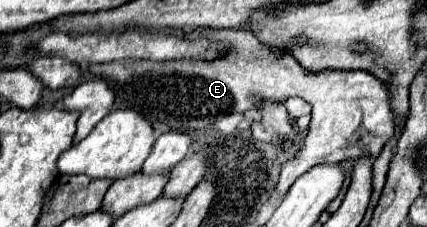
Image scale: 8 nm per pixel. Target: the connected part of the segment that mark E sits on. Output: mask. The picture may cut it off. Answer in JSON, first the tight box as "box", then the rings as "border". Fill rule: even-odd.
{"box":[89,29,401,195],"border":[[[193,29],[185,35],[187,39],[215,39],[229,43],[231,49],[227,49],[227,55],[221,53],[219,57],[207,61],[207,59],[179,59],[179,61],[149,61],[149,59],[127,59],[127,61],[111,61],[111,63],[91,63],[89,73],[99,79],[107,79],[111,89],[117,95],[117,101],[121,101],[125,107],[137,109],[147,119],[155,119],[159,123],[165,123],[171,131],[193,131],[207,127],[215,117],[227,115],[227,113],[245,113],[247,109],[253,109],[253,95],[281,101],[287,97],[301,97],[313,107],[313,119],[307,129],[307,135],[301,143],[299,153],[287,161],[281,169],[281,177],[277,183],[277,193],[285,195],[289,187],[295,183],[297,177],[307,173],[315,165],[329,165],[339,163],[343,159],[357,159],[363,153],[371,153],[375,159],[385,143],[395,135],[397,127],[401,125],[401,119],[395,115],[391,107],[391,91],[389,85],[377,79],[375,75],[367,71],[321,71],[321,73],[307,73],[301,69],[301,65],[293,59],[293,55],[279,55],[267,49],[251,31],[235,31],[235,29]]]}

